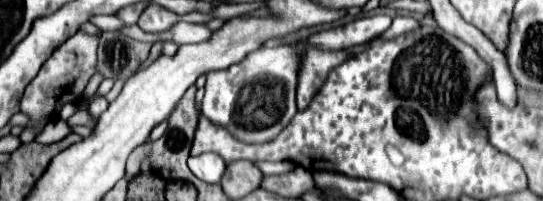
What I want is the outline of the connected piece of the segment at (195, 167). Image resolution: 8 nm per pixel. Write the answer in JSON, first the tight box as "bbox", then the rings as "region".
{"bbox":[188,153,226,183],"region":[[[204,153],[198,157],[190,157],[188,167],[192,167],[192,173],[198,179],[202,179],[206,183],[220,183],[224,169],[226,169],[226,163],[216,153]]]}

